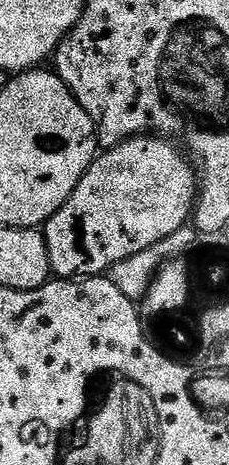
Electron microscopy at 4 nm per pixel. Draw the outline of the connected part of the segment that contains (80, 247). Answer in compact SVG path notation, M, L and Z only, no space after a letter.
M160 135L132 137L131 140L124 141L122 145L106 148L98 156L97 160L83 175L83 179L79 179L79 183L75 187L73 194L67 199L67 203L63 203L63 207L59 211L55 211L53 218L50 221L46 221L43 226L47 251L49 252L49 268L58 278L84 279L108 274L110 267L115 263L119 263L119 259L127 259L127 255L139 255L139 251L147 251L155 243L167 239L167 235L175 235L175 231L186 228L190 224L199 192L199 173L194 166L193 169L189 166L190 158L180 148L177 150L173 145L176 144L172 140Z

